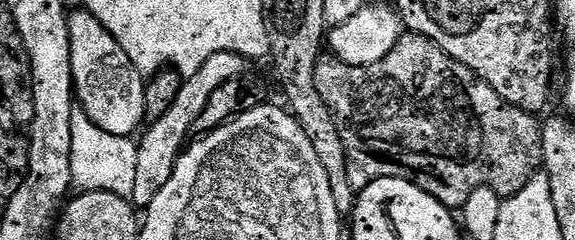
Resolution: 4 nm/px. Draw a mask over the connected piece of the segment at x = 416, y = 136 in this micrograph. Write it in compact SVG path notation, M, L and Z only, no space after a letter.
M410 32L400 33L394 48L384 56L377 64L368 66L346 66L334 56L320 57L315 63L315 84L317 92L321 94L321 100L325 102L325 108L333 116L337 128L341 132L341 140L347 149L347 157L352 163L355 162L368 175L368 179L377 178L404 178L409 180L415 186L420 186L429 196L436 198L443 206L448 208L466 207L468 200L473 192L480 190L482 186L488 186L494 194L498 194L500 199L511 198L529 180L534 174L540 173L543 166L543 131L541 122L534 113L517 108L509 104L487 82L480 82L479 77L470 70L465 64L461 64L455 58L450 58L436 42L430 42L425 36L412 34Z

